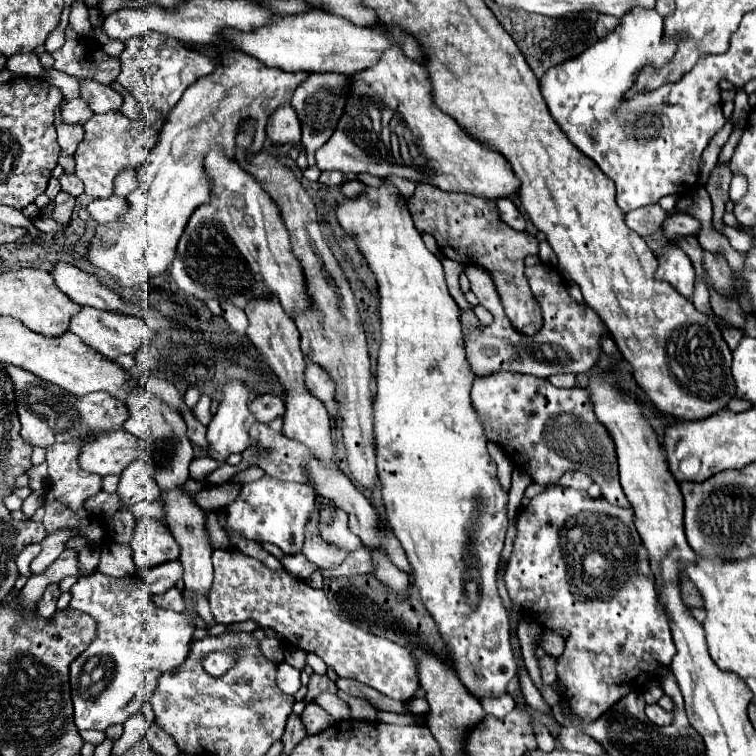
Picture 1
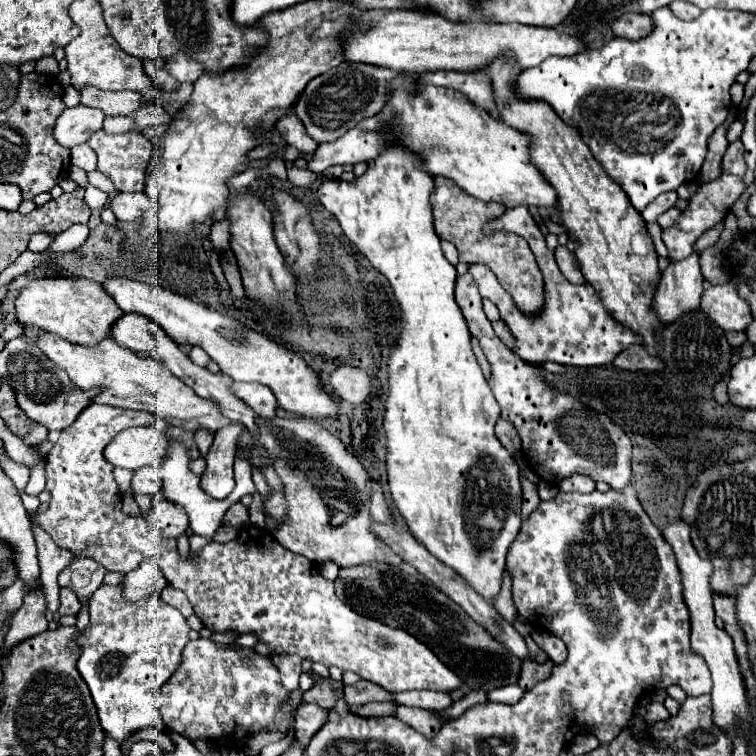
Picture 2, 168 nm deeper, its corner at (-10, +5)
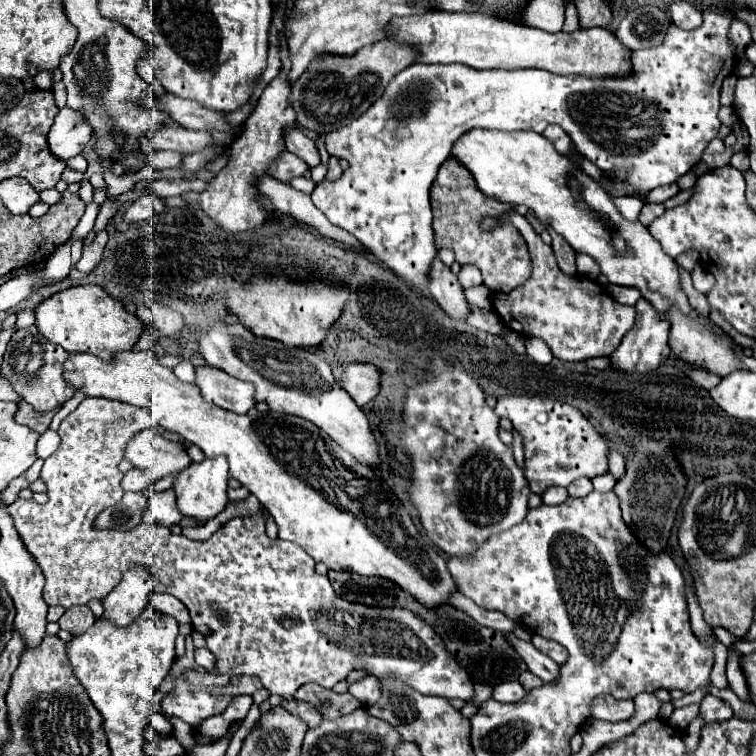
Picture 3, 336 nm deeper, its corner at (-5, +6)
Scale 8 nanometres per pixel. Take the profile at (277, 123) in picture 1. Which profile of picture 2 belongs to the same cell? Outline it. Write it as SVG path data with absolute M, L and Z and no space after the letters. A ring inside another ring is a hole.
M287 114L281 120L277 120L277 132L281 134L281 138L289 144L295 146L301 154L313 154L317 144L315 140L311 140L303 128L303 122L295 116L295 114Z

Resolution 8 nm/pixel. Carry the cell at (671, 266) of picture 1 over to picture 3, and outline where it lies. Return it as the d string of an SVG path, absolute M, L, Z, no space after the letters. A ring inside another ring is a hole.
M644 299L636 303L636 323L624 335L620 347L608 357L610 359L610 369L612 371L630 371L630 373L650 373L656 371L670 355L668 347L668 333L670 333L670 323L662 319L658 311L652 309L652 305Z

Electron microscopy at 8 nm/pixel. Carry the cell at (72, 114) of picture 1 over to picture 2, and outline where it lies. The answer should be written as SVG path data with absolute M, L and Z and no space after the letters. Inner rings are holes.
M75 106L75 108L65 108L65 112L57 118L53 136L59 144L73 148L77 144L87 142L87 138L101 128L103 124L103 112L99 108L89 108L89 106Z

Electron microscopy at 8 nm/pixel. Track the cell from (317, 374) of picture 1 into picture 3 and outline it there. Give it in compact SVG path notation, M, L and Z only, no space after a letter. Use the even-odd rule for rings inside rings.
M352 363L344 369L342 383L350 397L362 407L380 393L380 369L368 363Z

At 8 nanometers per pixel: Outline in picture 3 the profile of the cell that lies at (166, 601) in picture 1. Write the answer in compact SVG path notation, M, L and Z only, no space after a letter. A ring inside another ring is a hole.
M152 593L150 607L154 607L154 611L162 611L162 613L174 617L178 623L186 623L186 625L192 623L186 607L176 597L172 597L168 593Z

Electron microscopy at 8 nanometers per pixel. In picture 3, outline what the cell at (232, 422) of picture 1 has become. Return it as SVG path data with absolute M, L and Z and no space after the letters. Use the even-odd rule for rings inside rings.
M226 457L204 459L202 463L190 463L190 467L180 471L174 479L174 491L176 491L176 497L178 497L178 511L184 517L194 519L196 525L204 525L208 519L216 517L220 511L224 511L224 507L228 503L226 487L228 487Z

